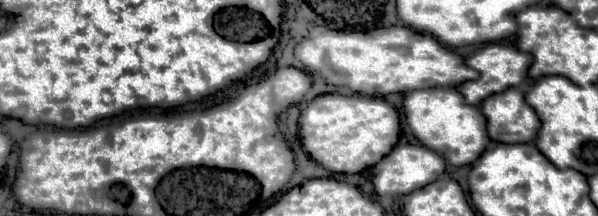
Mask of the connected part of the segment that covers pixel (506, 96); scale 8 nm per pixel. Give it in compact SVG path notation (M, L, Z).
M510 87L502 93L490 95L480 103L484 117L488 119L488 135L496 143L532 143L540 129L536 111L524 101L524 93L518 87Z

